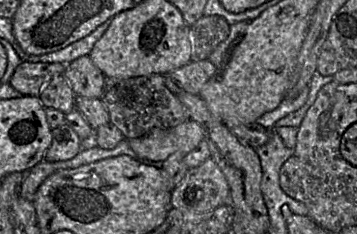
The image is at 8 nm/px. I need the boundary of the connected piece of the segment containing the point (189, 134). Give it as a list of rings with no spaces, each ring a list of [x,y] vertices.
[[[193,120],[173,128],[153,130],[145,136],[127,139],[128,145],[141,159],[163,162],[171,154],[187,154],[205,139],[202,127]]]

